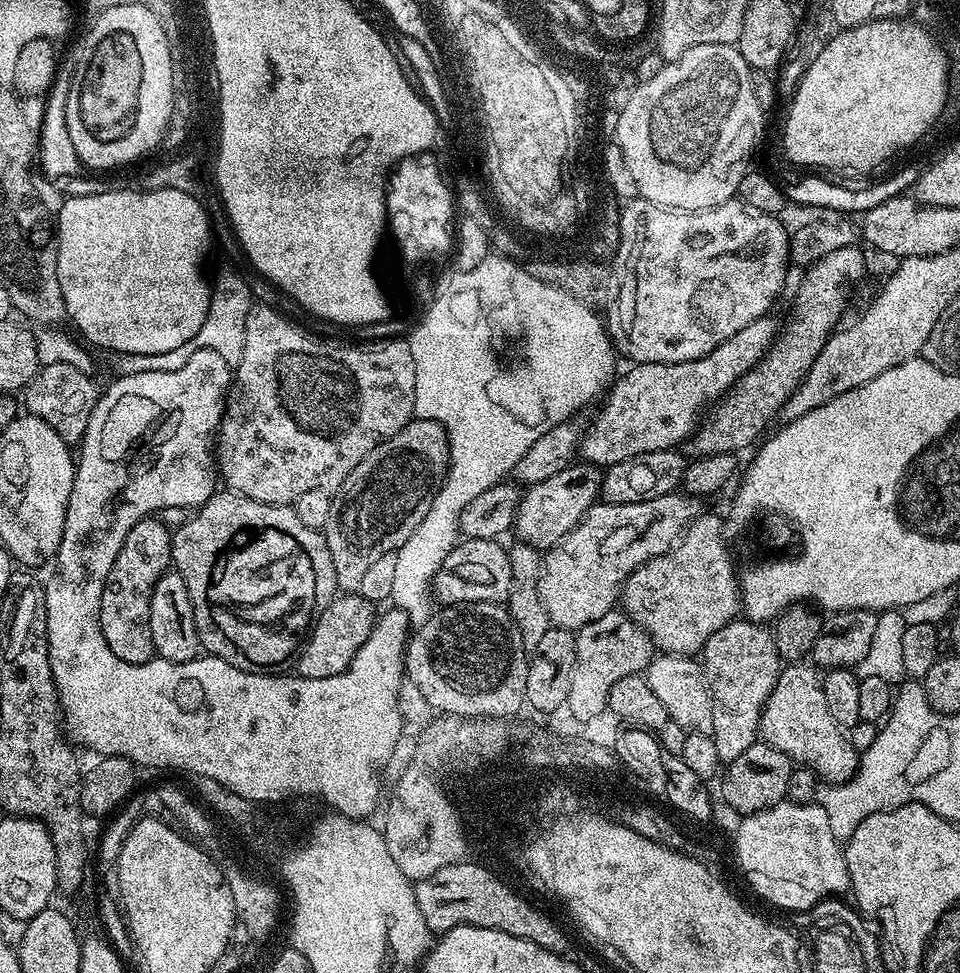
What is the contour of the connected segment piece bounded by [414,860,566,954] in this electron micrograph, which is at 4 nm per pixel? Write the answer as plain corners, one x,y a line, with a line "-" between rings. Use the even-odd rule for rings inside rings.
470,860
444,866
425,880
415,881
414,908
417,913
420,911
419,919
432,934
443,934
459,925
474,925
475,928
496,928
499,932
528,939
551,952
561,954
566,952
566,938
559,926
548,915
532,906
524,897
516,894
514,889
502,882
494,873

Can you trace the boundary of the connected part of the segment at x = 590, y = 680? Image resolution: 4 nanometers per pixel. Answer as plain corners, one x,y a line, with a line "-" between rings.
613,610
602,614
602,618
576,632
576,665
570,678
567,711
575,717
587,717
591,722
605,715
614,682
643,673
653,659
652,640
643,628
632,623
627,612

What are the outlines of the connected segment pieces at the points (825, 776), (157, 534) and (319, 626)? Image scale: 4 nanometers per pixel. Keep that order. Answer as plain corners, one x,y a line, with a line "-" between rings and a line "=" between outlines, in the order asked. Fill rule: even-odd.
794,662
781,669
760,719
760,733
765,743
782,750
793,763
810,767
825,783
842,784
859,768
860,754
831,717
823,681
815,674
817,669
804,662
=
145,518
137,522
126,534
122,546
118,550
118,558
114,558
114,566
104,583
102,598
100,599
100,625
102,634
122,662
131,664
144,664
153,659
154,649
152,646
152,635
150,634
150,598
154,586
160,577
169,571
172,563
172,532
170,528
160,521
160,518
=
359,594
337,595
316,617
306,643
299,649
295,671
308,680
330,678
345,672
376,625
378,616
375,611
372,613
372,608
373,605

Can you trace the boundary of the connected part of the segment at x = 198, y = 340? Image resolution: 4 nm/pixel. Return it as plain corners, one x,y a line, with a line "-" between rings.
228,268
222,269
217,276
214,276
211,285
212,297
206,314
206,322
202,322
202,330
198,330
198,334
194,334
192,340
188,340
174,350
139,357
139,371
173,372
182,366
186,366
186,362
200,348
209,348
218,354
222,354
222,358
226,358
226,362
230,366
239,364
242,358
242,346
246,342
246,314
250,314
254,303
252,288
238,273
231,272

